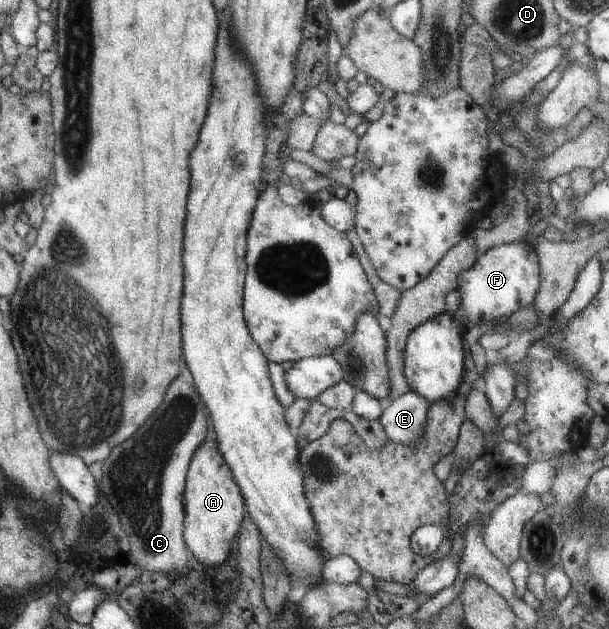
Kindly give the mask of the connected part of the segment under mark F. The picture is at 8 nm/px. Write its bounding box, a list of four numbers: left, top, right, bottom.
[457,240,539,328]

